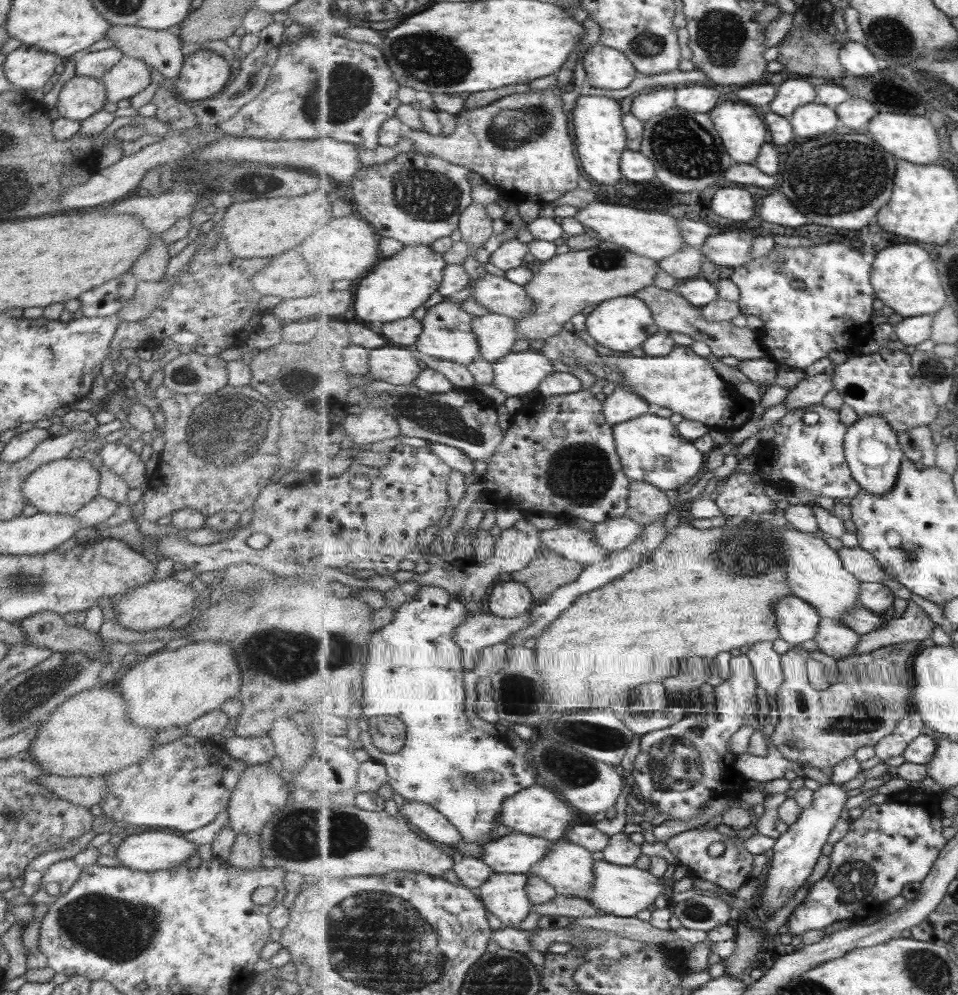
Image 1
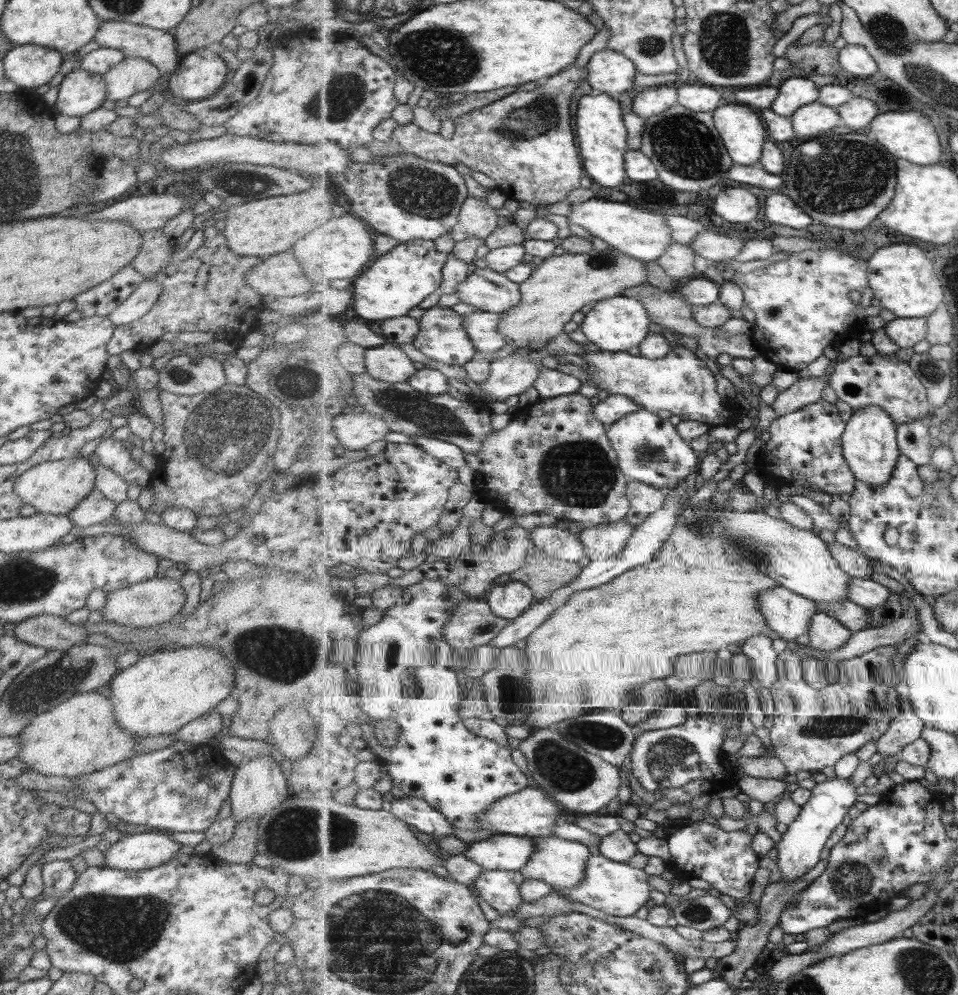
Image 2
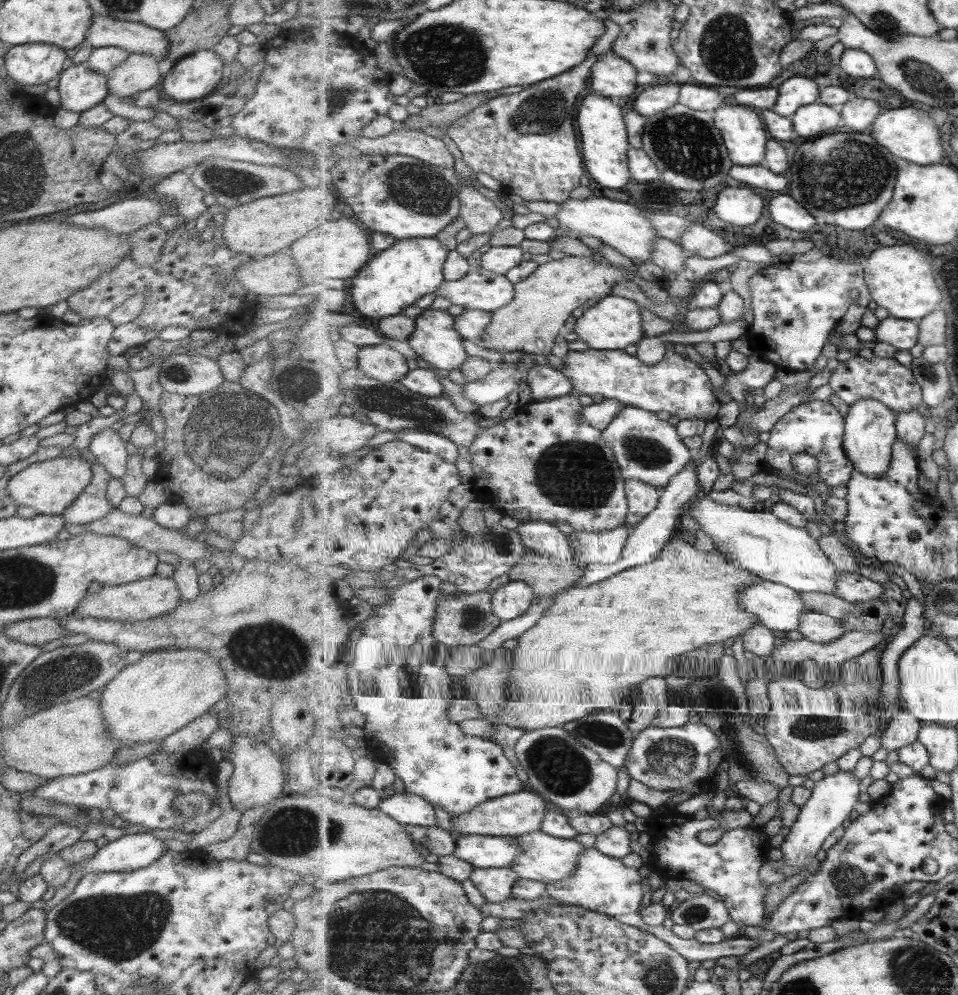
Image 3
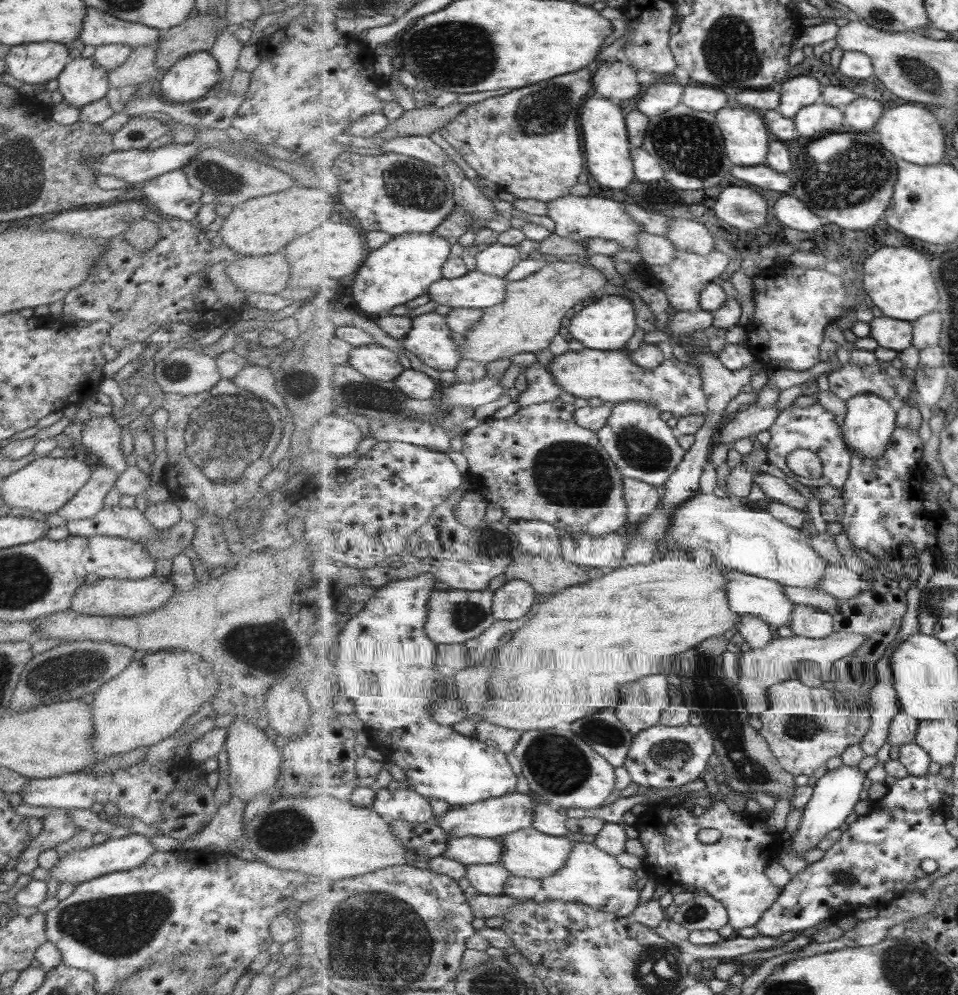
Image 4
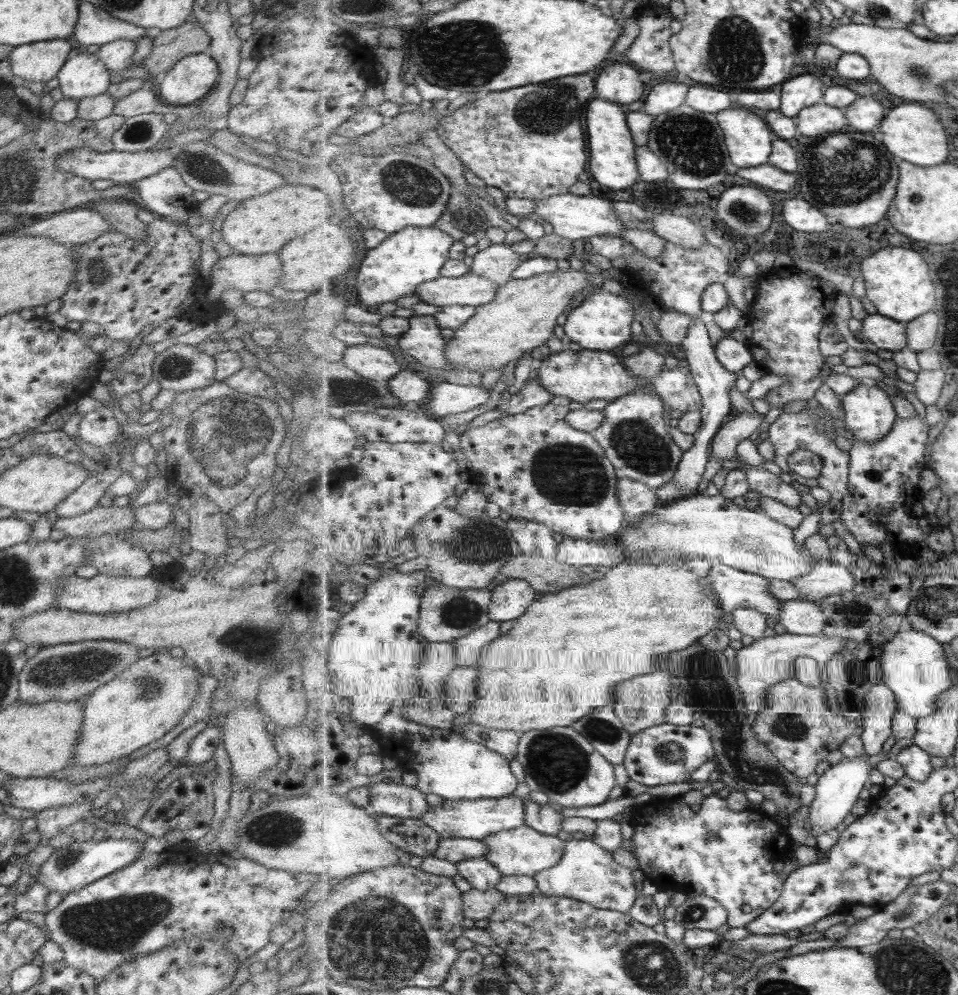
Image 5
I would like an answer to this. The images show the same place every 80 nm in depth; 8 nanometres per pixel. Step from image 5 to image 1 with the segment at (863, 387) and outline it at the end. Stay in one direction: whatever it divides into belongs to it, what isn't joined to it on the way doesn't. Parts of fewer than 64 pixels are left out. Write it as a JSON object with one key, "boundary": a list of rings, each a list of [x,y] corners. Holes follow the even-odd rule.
{"boundary":[[[883,415],[856,417],[855,422],[848,427],[845,438],[846,459],[852,475],[863,490],[879,496],[887,494],[898,482],[902,460],[905,458],[898,435]]]}

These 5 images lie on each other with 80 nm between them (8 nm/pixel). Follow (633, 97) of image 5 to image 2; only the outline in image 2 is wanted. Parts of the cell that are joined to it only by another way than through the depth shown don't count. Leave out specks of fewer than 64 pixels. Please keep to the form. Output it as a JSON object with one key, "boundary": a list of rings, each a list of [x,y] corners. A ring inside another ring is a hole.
{"boundary":[[[608,48],[594,53],[586,67],[590,86],[607,94],[623,94],[641,80],[633,61]]]}

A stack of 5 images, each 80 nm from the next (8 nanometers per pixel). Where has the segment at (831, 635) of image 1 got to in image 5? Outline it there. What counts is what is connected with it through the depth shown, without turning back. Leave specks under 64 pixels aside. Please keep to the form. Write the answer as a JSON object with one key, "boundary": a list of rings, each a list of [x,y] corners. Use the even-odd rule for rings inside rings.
{"boundary":[[[787,600],[781,602],[781,607],[783,610],[778,622],[784,626],[787,633],[816,635],[822,632],[828,621],[816,602]]]}

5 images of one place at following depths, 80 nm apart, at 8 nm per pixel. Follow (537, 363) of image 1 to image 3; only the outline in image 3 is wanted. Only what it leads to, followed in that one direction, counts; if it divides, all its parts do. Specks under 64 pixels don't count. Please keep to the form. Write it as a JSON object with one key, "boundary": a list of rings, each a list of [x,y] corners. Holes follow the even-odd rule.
{"boundary":[[[496,363],[492,371],[483,379],[466,382],[462,392],[467,400],[478,406],[493,404],[497,400],[505,400],[519,382],[526,380],[523,373],[517,369],[516,363]]]}

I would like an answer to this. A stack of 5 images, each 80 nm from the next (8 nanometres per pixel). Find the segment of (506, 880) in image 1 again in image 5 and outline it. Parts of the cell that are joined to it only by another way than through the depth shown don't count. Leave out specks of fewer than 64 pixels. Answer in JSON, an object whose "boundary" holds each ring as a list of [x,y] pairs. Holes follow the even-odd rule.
{"boundary":[[[485,857],[464,860],[456,865],[459,869],[459,875],[465,878],[475,889],[495,889],[498,880],[503,876],[496,869],[496,866]]]}

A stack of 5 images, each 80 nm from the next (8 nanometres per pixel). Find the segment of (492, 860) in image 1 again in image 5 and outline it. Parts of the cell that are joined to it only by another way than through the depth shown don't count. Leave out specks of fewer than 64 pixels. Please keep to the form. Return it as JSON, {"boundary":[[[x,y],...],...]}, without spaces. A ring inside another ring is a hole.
{"boundary":[[[442,838],[433,856],[457,864],[472,858],[486,858],[488,844],[472,838]]]}

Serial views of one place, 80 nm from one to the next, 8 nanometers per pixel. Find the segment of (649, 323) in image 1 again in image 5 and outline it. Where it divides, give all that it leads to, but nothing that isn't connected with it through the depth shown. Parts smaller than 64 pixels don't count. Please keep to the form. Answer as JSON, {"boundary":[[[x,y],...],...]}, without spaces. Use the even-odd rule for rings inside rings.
{"boundary":[[[597,287],[586,293],[583,304],[571,310],[563,328],[568,338],[579,344],[582,349],[612,353],[634,341],[631,324],[635,320],[635,315],[633,305],[625,297]]]}

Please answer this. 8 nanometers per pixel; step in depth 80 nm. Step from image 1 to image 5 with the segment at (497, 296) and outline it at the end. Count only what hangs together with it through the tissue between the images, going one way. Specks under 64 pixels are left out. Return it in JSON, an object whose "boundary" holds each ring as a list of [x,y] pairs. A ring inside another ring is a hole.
{"boundary":[[[469,272],[460,277],[439,277],[419,286],[416,296],[427,304],[439,307],[455,305],[478,307],[490,303],[499,286],[487,277]]]}

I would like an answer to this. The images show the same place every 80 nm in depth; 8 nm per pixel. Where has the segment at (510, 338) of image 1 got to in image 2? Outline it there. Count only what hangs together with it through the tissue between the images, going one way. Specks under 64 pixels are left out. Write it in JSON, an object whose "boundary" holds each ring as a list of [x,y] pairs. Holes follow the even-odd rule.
{"boundary":[[[475,311],[465,315],[463,319],[464,329],[471,337],[475,349],[489,360],[506,344],[504,336],[498,331],[500,320],[500,314],[485,311]]]}

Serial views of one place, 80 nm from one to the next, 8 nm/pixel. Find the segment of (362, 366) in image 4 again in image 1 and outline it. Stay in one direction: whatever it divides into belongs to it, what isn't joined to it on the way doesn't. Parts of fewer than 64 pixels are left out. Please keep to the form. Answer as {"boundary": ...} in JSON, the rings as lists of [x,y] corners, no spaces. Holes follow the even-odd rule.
{"boundary":[[[387,344],[370,350],[370,373],[377,380],[391,384],[414,384],[421,374],[421,366],[411,348]]]}

